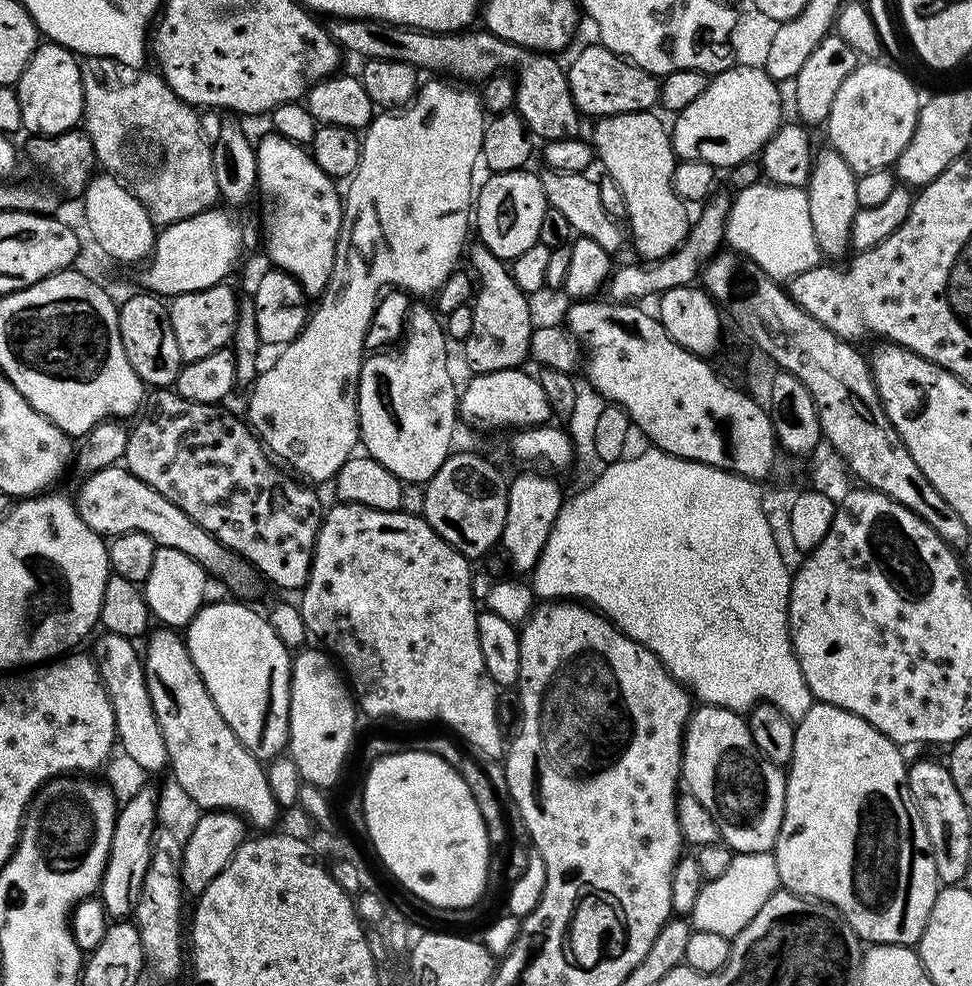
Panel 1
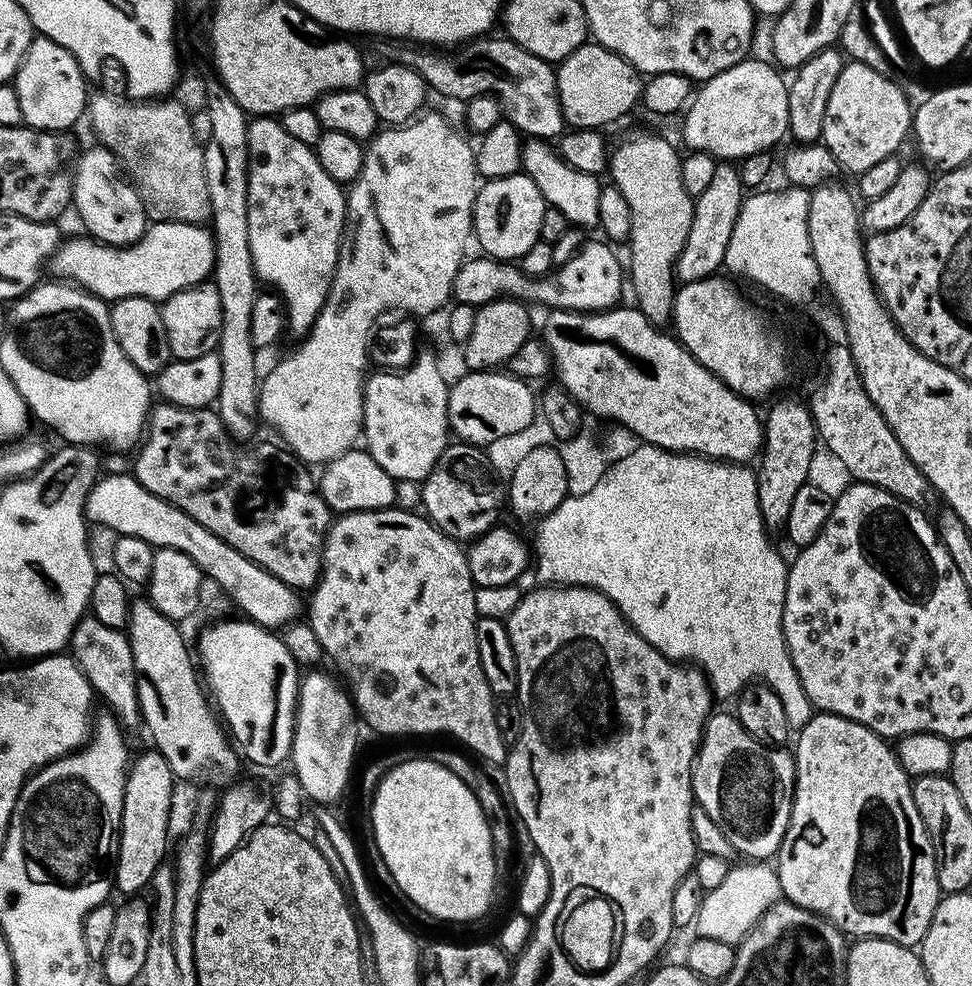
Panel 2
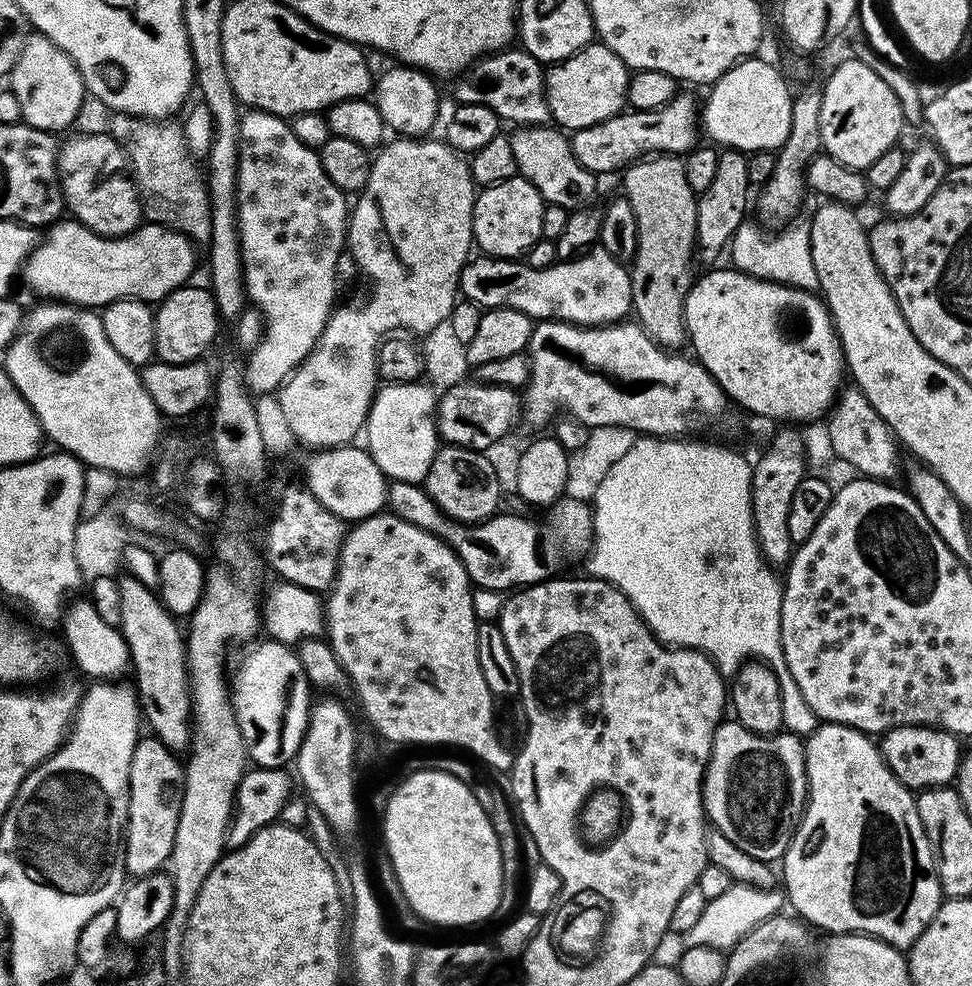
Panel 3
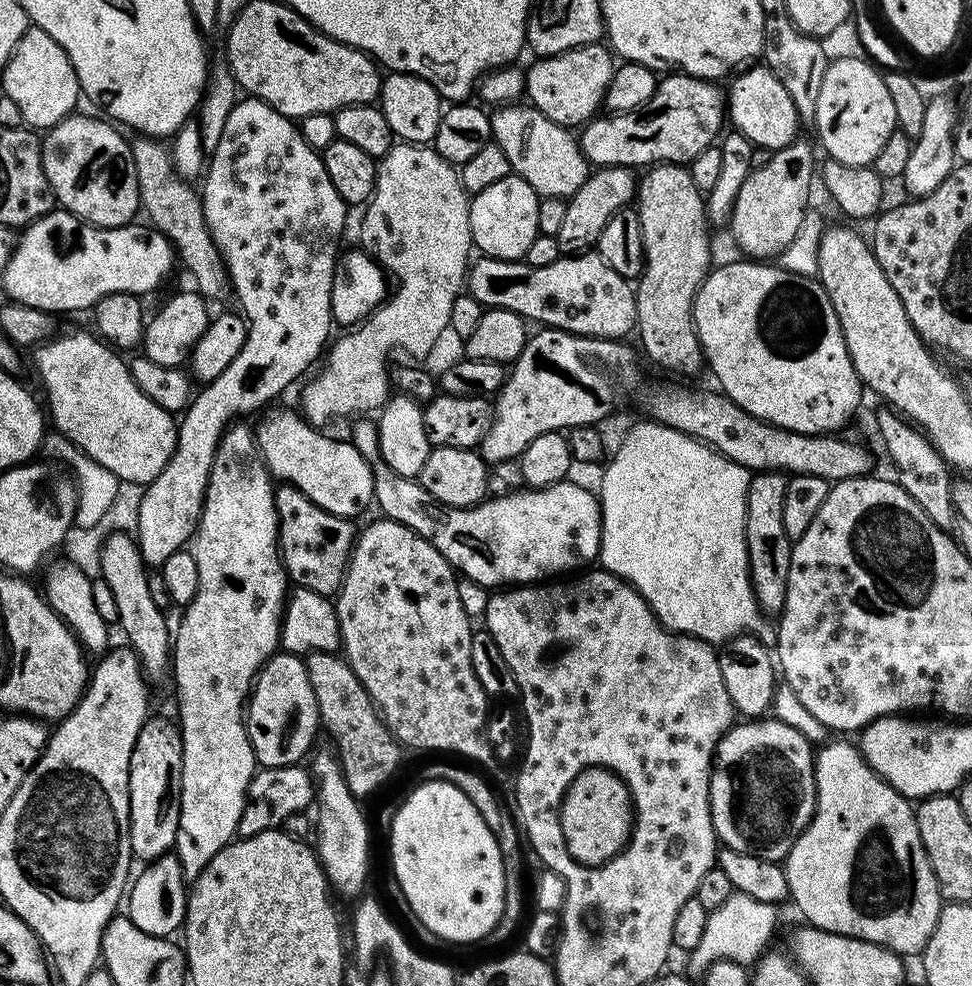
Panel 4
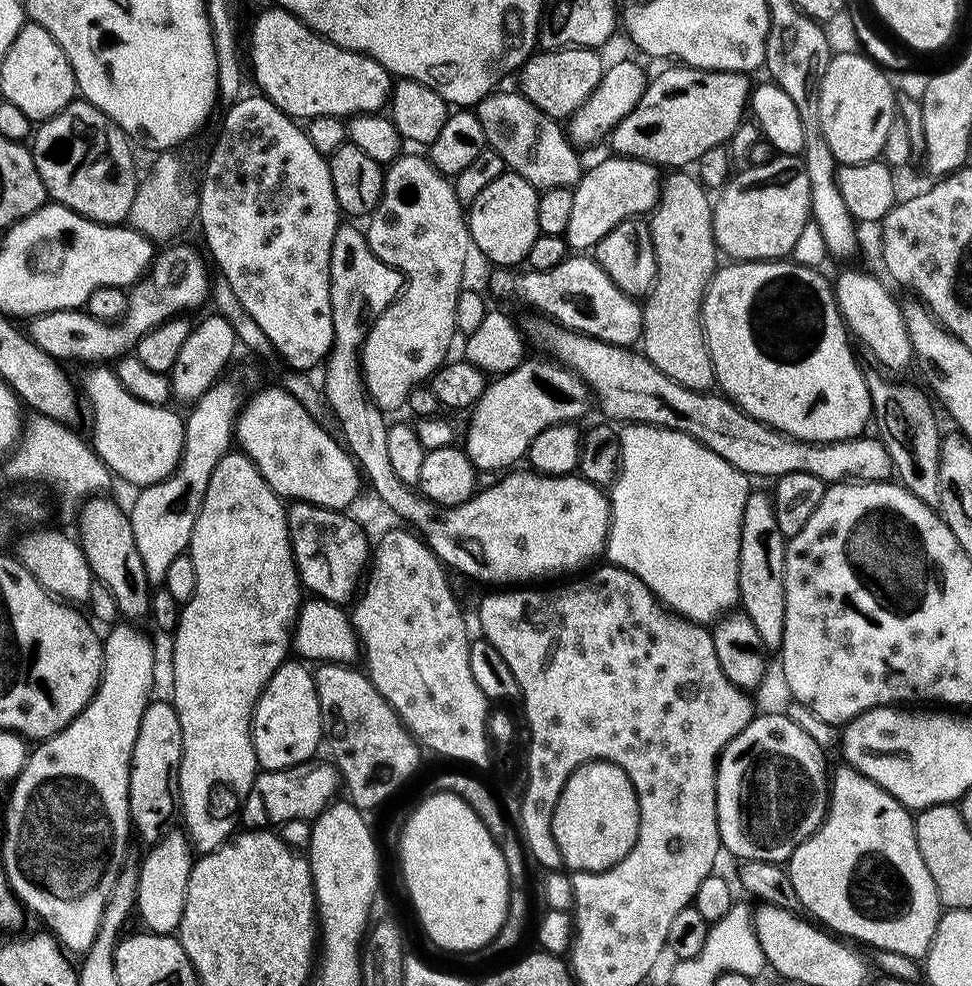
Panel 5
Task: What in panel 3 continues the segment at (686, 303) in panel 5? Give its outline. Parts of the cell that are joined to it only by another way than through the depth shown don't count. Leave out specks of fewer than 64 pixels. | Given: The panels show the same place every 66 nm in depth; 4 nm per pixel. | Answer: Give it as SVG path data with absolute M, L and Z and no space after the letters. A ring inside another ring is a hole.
M652 154L625 167L623 195L627 197L637 220L636 255L630 261L632 274L632 312L644 333L665 350L680 350L686 344L688 328L684 325L684 303L693 286L692 258L697 251L696 203L698 194L686 182L683 159L676 154Z

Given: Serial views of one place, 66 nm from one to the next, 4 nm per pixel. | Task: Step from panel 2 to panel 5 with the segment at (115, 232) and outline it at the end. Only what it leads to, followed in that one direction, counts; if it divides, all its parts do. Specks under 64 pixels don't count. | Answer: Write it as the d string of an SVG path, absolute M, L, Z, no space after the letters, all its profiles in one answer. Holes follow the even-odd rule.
M77 98L58 114L43 121L31 133L30 147L34 166L46 186L49 197L55 203L65 204L78 215L96 220L100 224L124 224L127 221L138 183L136 160L132 157L133 145L124 131L105 112L98 110L87 100Z

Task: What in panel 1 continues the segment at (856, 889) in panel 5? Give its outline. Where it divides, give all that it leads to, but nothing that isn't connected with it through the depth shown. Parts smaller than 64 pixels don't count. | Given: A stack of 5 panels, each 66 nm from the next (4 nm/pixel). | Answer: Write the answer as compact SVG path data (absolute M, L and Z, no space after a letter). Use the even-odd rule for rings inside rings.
M813 702L810 710L796 724L794 734L794 754L791 764L786 768L786 798L782 826L778 830L774 855L778 866L778 878L787 891L799 896L810 896L814 900L824 900L832 904L844 916L844 921L853 928L861 941L873 944L903 944L916 946L920 943L920 935L926 930L926 922L930 918L930 910L934 910L934 898L938 891L934 854L930 846L930 834L926 834L926 826L918 814L912 801L912 791L908 785L908 764L901 749L886 734L874 730L870 722L842 710L838 706Z

